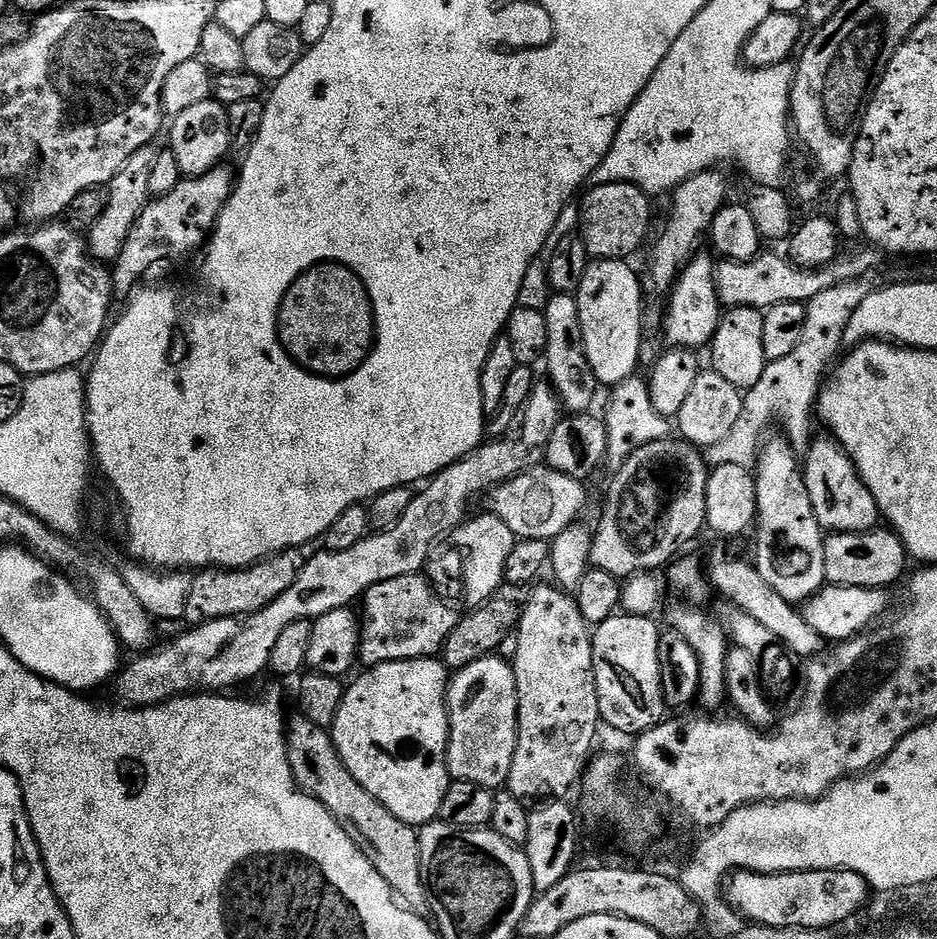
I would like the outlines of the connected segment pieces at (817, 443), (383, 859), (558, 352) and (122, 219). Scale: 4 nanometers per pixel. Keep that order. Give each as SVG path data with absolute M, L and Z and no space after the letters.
M831 438L813 439L807 456L802 460L806 482L806 494L810 494L810 506L814 506L814 518L829 533L871 532L881 523L880 508L874 502L874 494L860 481L859 474L844 448Z
M299 714L293 715L286 724L288 738L288 761L290 770L296 779L296 785L302 792L307 792L332 815L346 830L346 834L356 843L358 850L386 878L392 891L411 911L417 914L428 912L428 891L424 888L424 879L420 869L420 838L417 829L411 824L402 822L374 798L346 770L342 758L332 741L329 729L314 726L310 718Z
M572 294L549 295L548 305L542 311L546 318L546 350L544 360L548 364L548 376L563 411L568 414L588 414L593 411L598 385L594 370L586 358L586 346L582 342L582 318L578 318L578 302Z
M149 146L138 150L138 154L130 154L130 162L118 170L118 174L110 185L108 192L108 205L104 213L91 229L86 233L86 247L94 260L101 262L114 262L122 254L122 246L126 246L126 238L142 210L147 206L150 199L150 166L154 166L158 159L158 151Z

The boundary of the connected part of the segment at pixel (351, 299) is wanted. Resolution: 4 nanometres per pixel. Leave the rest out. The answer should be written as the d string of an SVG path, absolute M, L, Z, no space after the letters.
M316 264L291 284L277 316L280 343L313 375L343 379L365 363L375 341L372 303L360 276L343 264Z

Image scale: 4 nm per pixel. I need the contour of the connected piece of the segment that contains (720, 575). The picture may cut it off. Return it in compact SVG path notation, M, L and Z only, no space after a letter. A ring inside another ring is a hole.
M726 558L716 561L708 570L709 583L733 604L739 611L748 613L756 621L761 622L770 634L774 634L776 640L787 650L796 656L815 659L821 655L826 648L826 642L816 631L811 630L803 613L788 600L782 598L777 591L760 574L755 565L734 558ZM787 647L787 648L786 648Z

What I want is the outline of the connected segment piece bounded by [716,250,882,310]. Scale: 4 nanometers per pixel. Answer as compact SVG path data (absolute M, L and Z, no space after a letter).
M876 250L856 252L853 256L837 258L825 268L799 268L791 259L780 256L761 254L748 264L740 264L737 260L724 260L716 264L716 293L720 295L720 303L725 309L759 308L778 306L778 302L798 302L804 304L816 294L838 286L844 281L867 277L880 264L881 253Z

